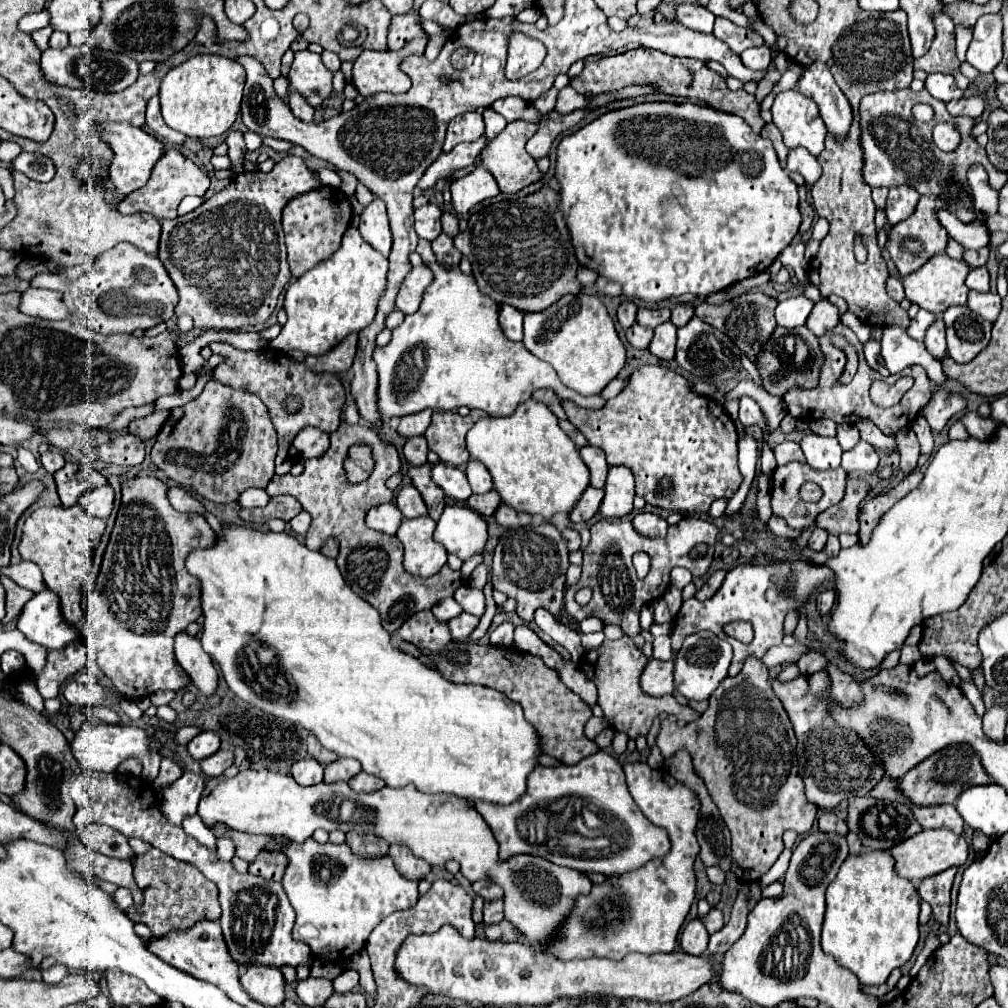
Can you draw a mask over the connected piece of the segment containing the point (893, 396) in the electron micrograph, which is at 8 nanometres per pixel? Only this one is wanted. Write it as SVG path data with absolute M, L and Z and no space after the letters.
M901 377L892 385L876 380L870 387L870 398L878 407L892 407L902 399L902 395L912 387L913 383L912 377Z

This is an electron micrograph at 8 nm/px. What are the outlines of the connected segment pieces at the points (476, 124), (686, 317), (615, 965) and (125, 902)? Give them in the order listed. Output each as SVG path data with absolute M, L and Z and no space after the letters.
M464 113L450 121L442 151L452 151L458 143L472 143L484 135L484 121L480 113Z
M676 305L676 307L672 309L670 321L672 321L676 327L684 327L692 317L694 317L692 305Z
M444 925L432 935L410 935L396 955L396 971L408 983L424 985L432 995L448 995L474 1005L520 1007L548 1005L558 997L578 997L584 993L668 1003L710 983L714 977L714 963L708 957L690 957L684 951L654 955L630 953L620 961L604 957L560 961L526 943L502 943L478 937L464 939L454 927Z
M118 887L114 893L110 893L110 897L114 899L114 905L122 907L122 911L132 905L132 893L128 889L124 889L124 887Z

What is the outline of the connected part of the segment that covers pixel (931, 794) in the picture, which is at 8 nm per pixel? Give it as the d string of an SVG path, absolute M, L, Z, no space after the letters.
M958 745L958 747L946 747L942 751L936 751L928 759L924 759L918 767L910 769L900 781L900 791L916 805L938 805L938 803L954 803L954 799L972 785L986 785L994 783L990 775L986 775L986 769L982 767L978 753L972 747Z

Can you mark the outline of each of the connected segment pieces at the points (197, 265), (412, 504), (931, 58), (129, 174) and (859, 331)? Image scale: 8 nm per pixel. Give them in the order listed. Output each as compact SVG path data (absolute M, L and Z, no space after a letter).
M286 155L270 173L240 173L236 181L204 201L196 211L176 219L164 219L158 259L164 263L180 293L176 315L190 315L198 329L232 331L248 325L264 325L276 307L282 287L292 277L282 243L282 209L290 199L314 191L320 185L322 183L312 175L302 157Z
M404 485L400 487L398 495L396 495L396 505L402 511L404 517L412 519L412 517L422 517L426 515L426 505L422 495L418 495L418 489L414 489L414 485Z
M934 13L932 21L936 27L936 37L928 53L914 61L914 69L922 69L926 73L950 73L954 75L958 87L962 87L962 73L958 69L958 57L956 57L954 23L944 13Z
M112 121L112 123L104 123L104 125L96 125L94 131L102 139L102 143L106 143L114 153L114 159L112 159L112 165L110 165L110 183L116 189L116 199L110 203L110 207L116 209L118 201L122 201L132 191L136 191L136 189L140 189L148 183L152 167L162 157L164 145L156 137L146 133L144 129L134 127L126 121Z
M846 313L844 317L842 317L842 323L844 325L848 325L856 335L858 335L858 339L862 341L862 343L866 343L866 341L870 341L872 339L872 327L868 327L868 325L864 325L854 313Z

